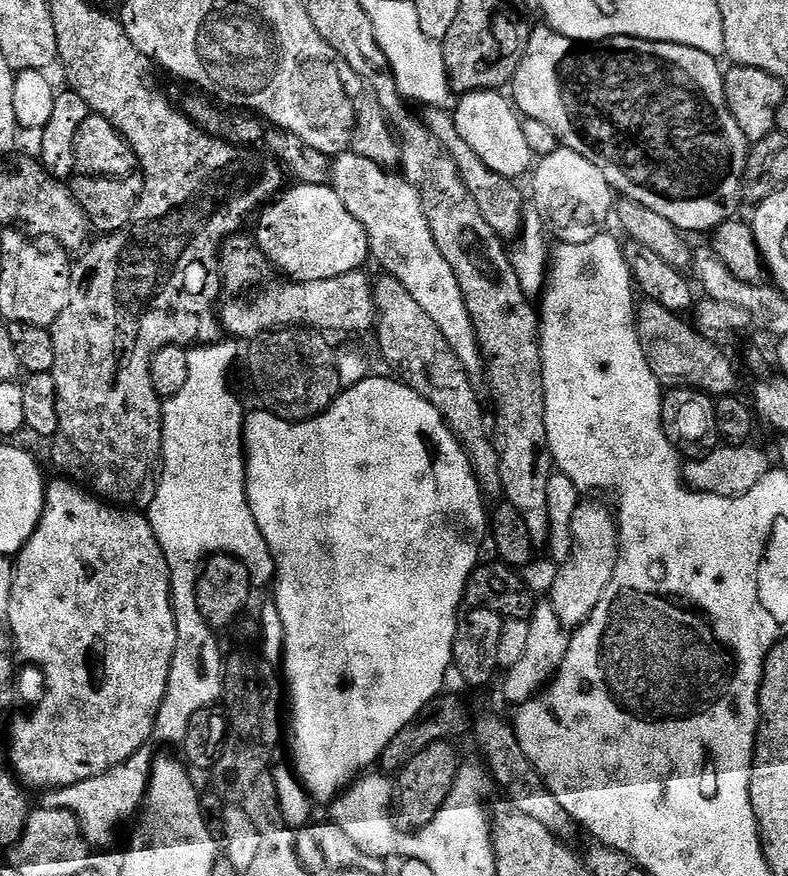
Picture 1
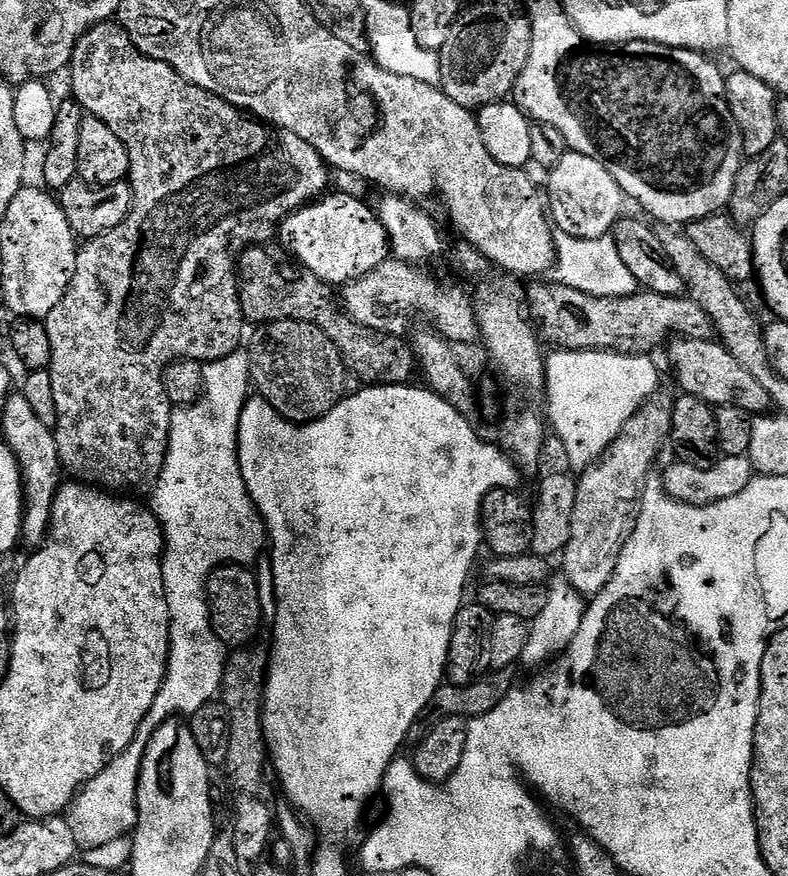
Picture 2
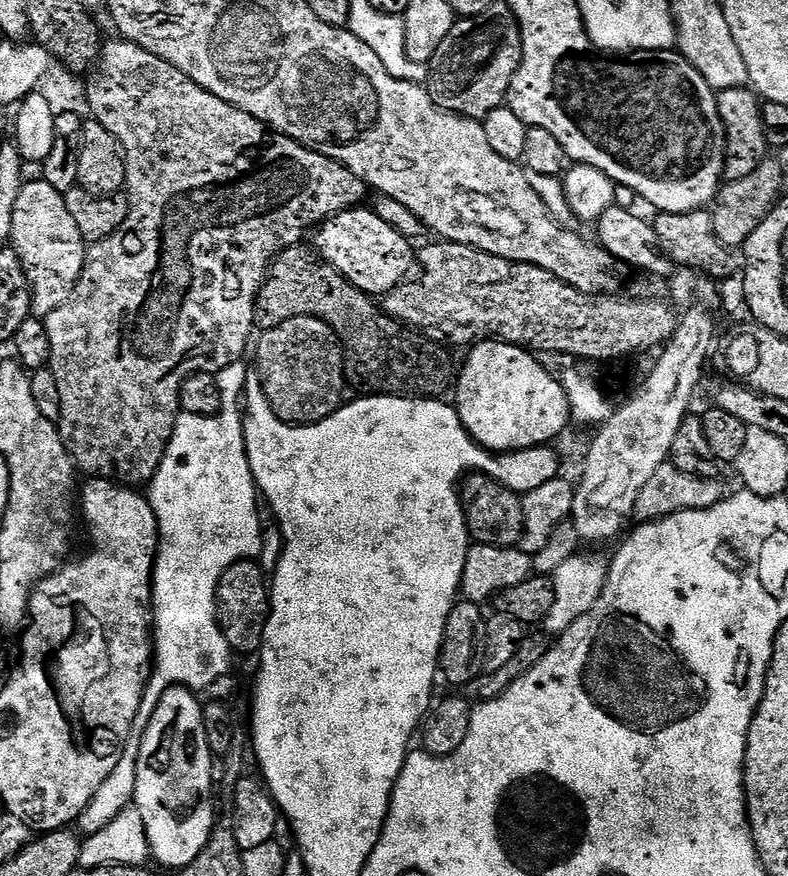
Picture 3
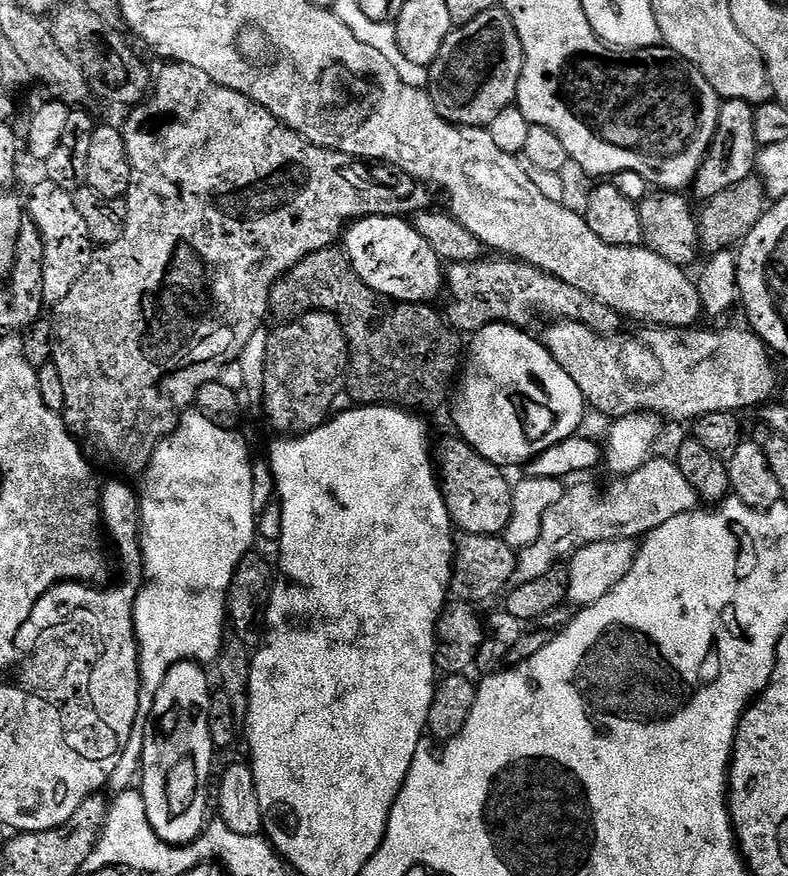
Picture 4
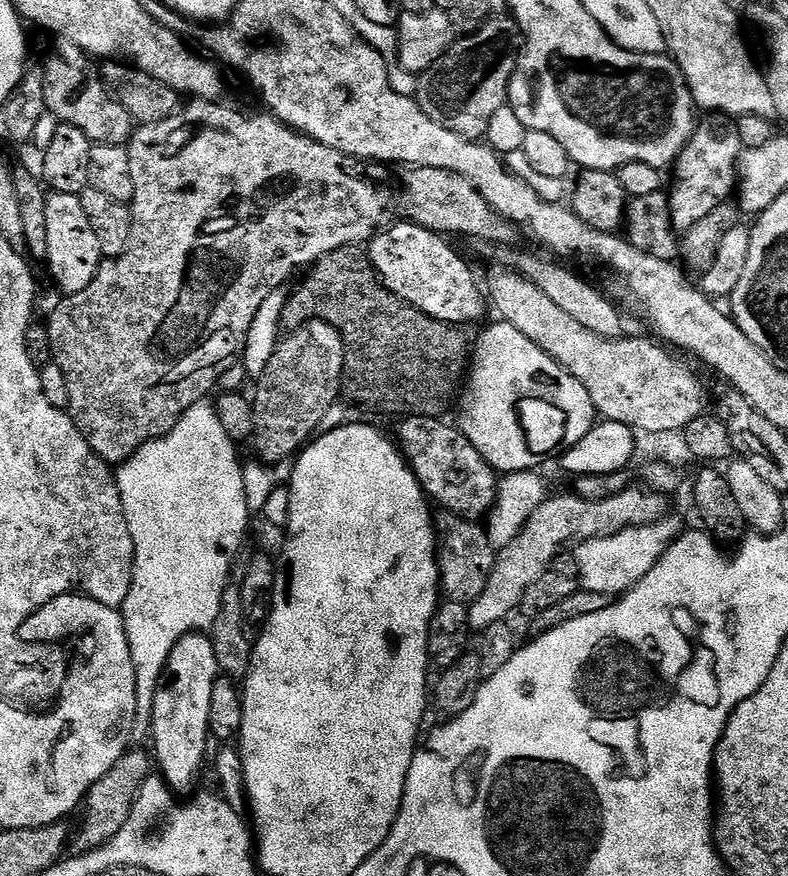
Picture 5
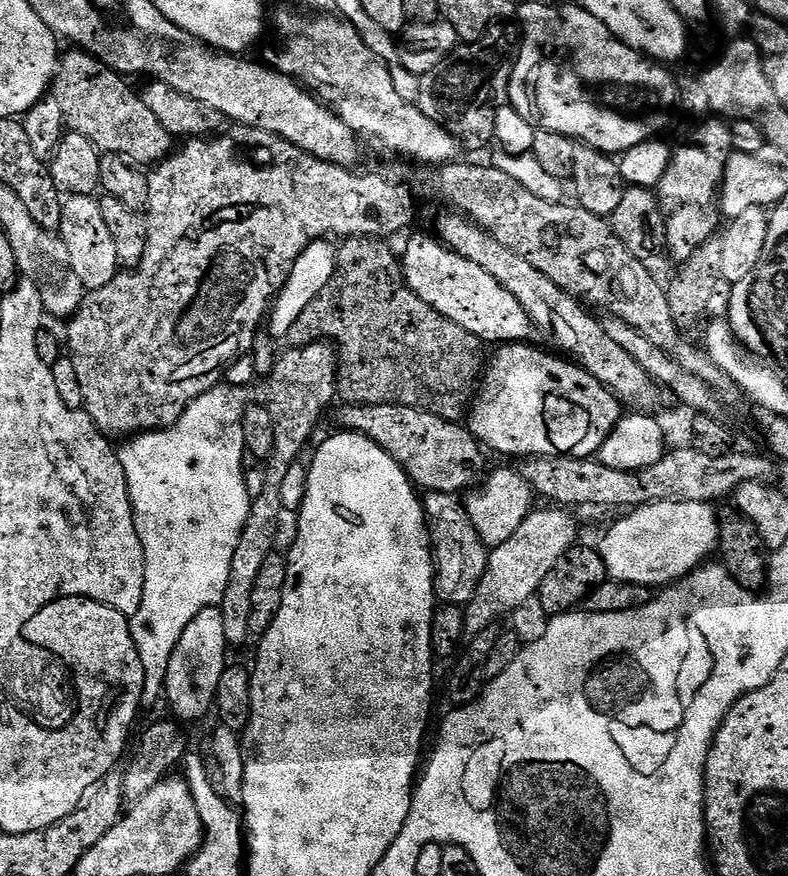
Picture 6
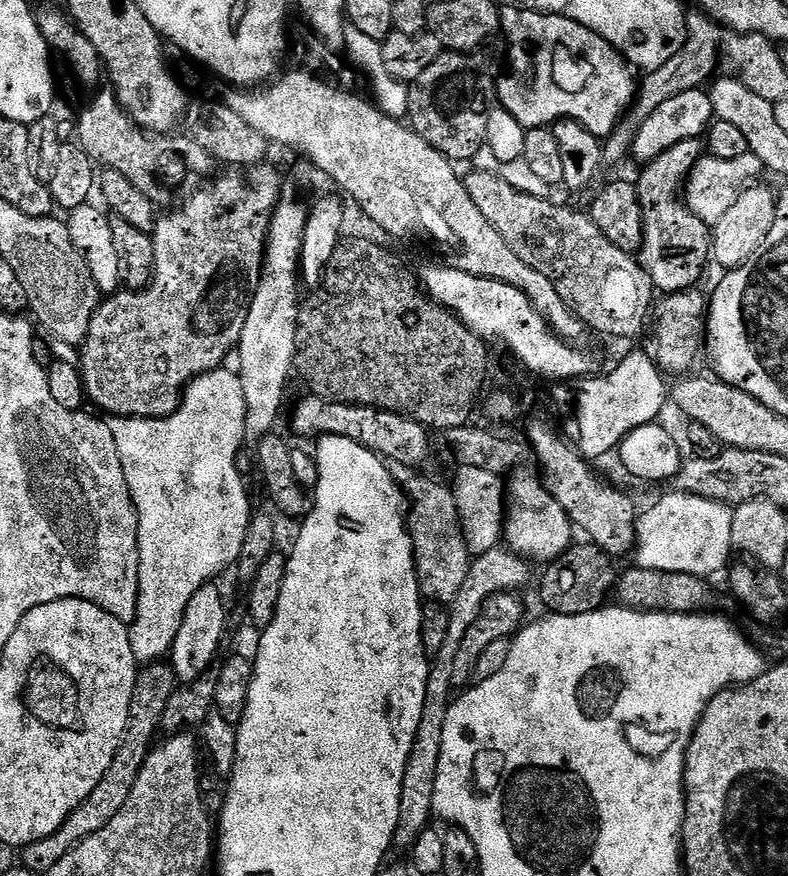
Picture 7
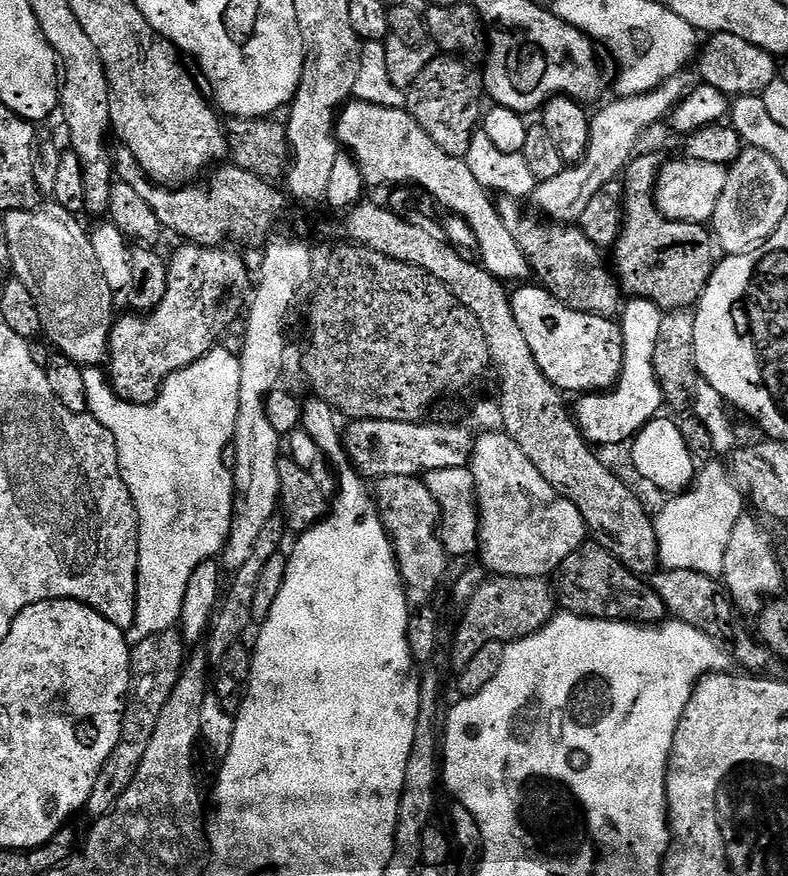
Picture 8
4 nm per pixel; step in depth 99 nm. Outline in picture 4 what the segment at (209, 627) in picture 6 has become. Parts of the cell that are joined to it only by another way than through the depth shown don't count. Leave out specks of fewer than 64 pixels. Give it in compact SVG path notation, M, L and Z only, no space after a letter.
M194 660L178 662L166 674L166 678L162 678L162 686L158 686L150 726L146 730L146 746L142 754L142 791L146 814L158 836L173 845L192 844L204 831L209 819L208 779L212 776L212 752L214 753L210 738L210 706L214 689L208 685L208 676L204 672L207 671Z

